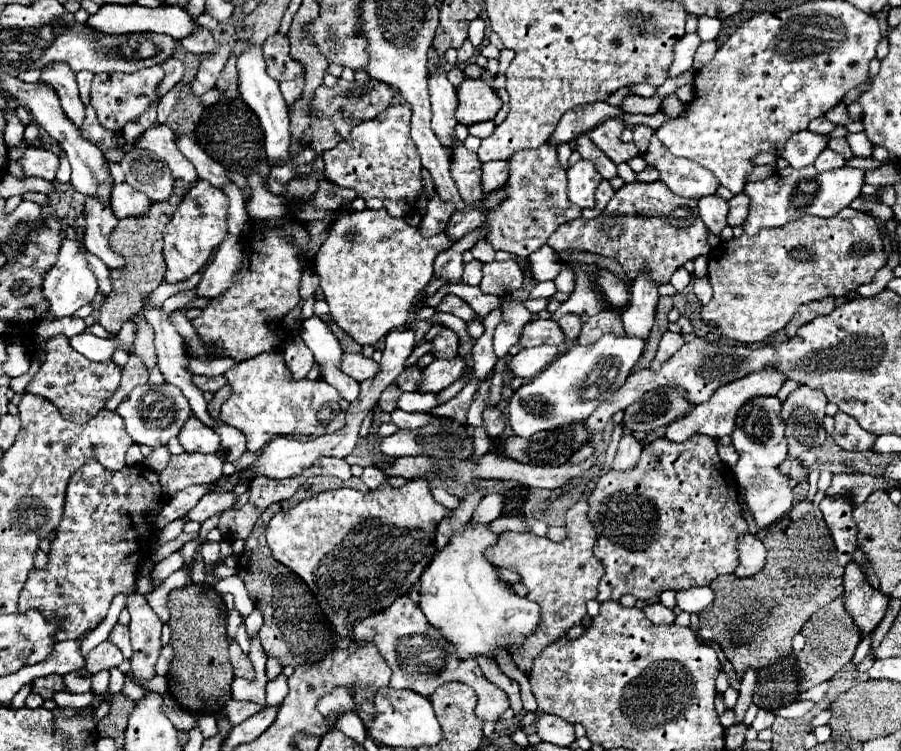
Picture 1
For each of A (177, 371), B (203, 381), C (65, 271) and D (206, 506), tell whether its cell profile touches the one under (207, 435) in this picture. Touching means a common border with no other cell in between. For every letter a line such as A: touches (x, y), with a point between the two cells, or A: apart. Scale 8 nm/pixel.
A: touches (201, 421)
B: apart
C: apart
D: apart

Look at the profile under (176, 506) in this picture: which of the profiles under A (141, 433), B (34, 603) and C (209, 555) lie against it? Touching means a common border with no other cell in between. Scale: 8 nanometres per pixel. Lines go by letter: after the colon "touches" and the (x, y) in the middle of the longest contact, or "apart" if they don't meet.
A: apart
B: touches (159, 513)
C: apart

